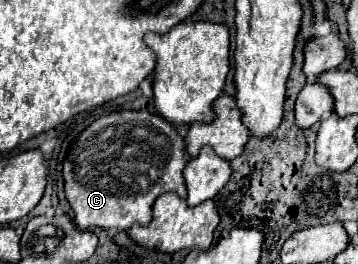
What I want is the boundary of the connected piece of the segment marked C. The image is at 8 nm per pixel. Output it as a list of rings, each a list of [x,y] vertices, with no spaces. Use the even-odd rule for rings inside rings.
[[[121,111],[99,117],[87,129],[81,131],[77,141],[71,145],[63,161],[65,195],[75,213],[75,225],[79,229],[107,229],[107,231],[127,231],[131,225],[147,225],[151,221],[151,207],[155,199],[163,193],[177,193],[185,199],[183,167],[187,163],[185,145],[179,133],[161,115],[143,111]]]

